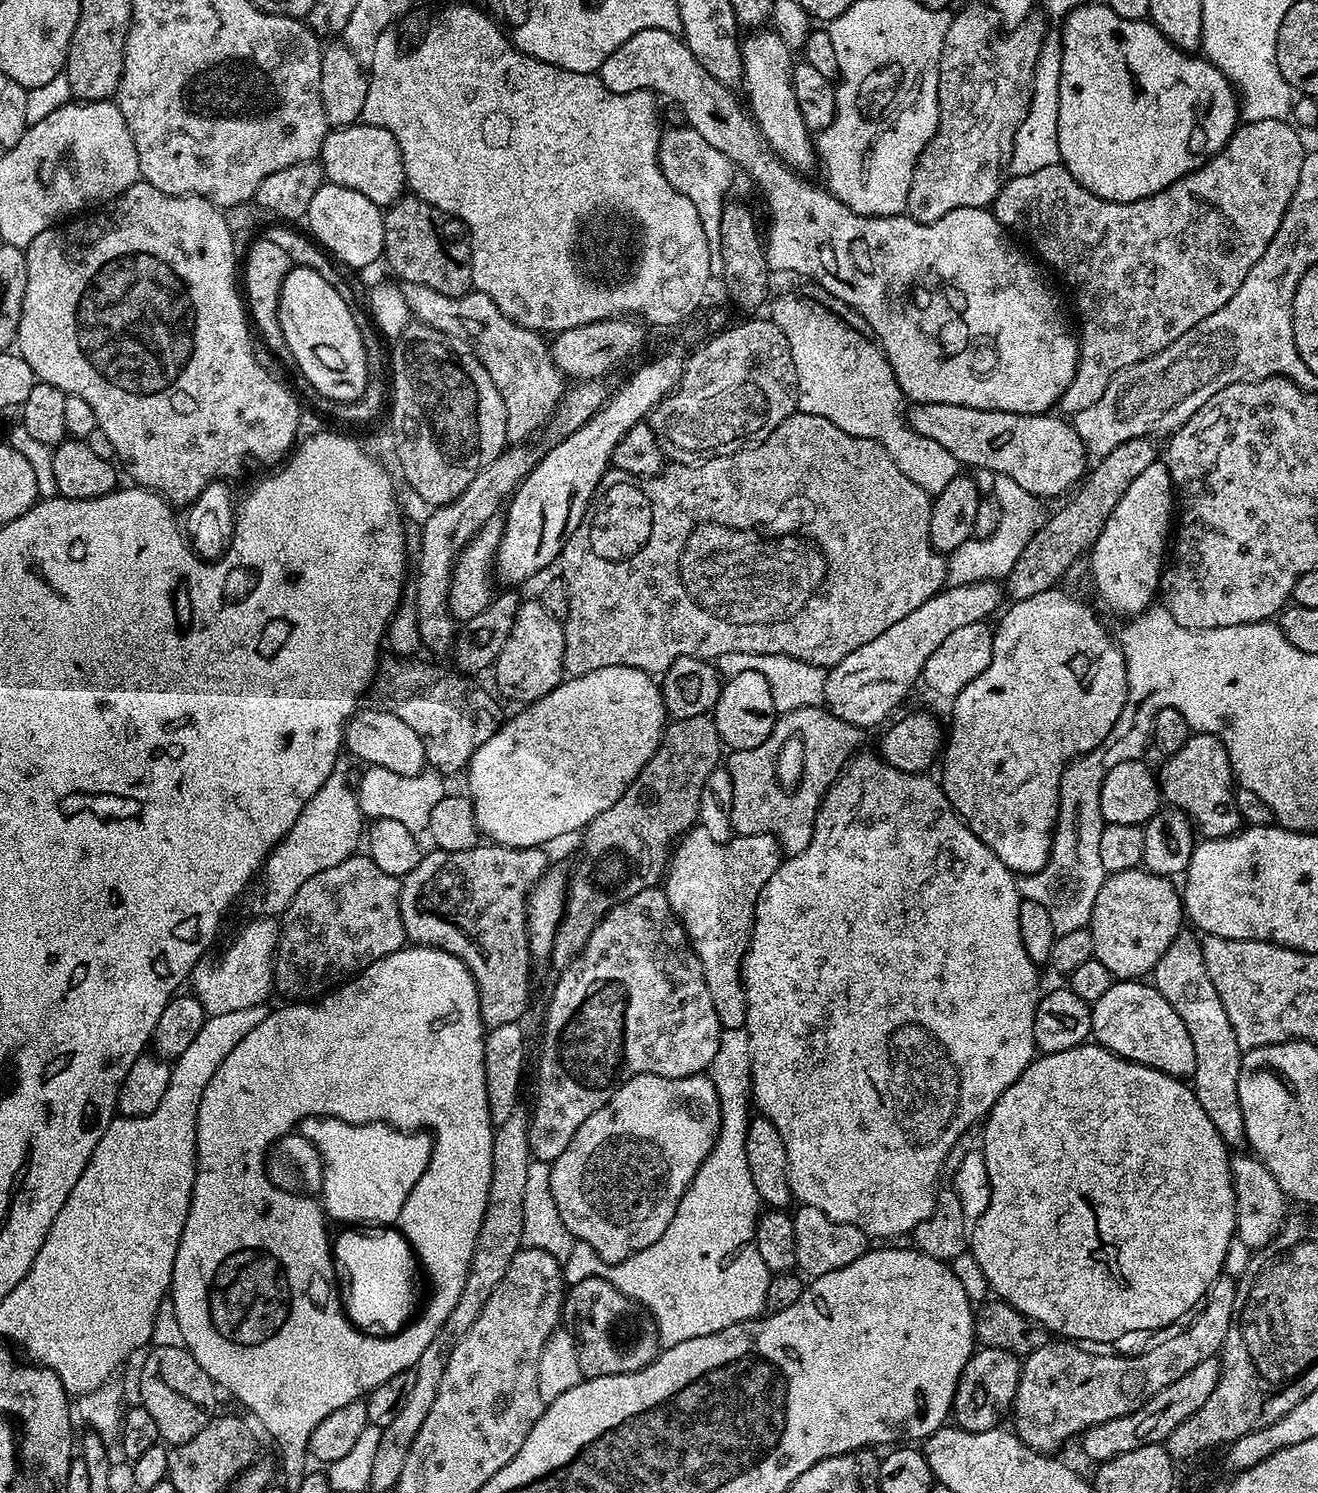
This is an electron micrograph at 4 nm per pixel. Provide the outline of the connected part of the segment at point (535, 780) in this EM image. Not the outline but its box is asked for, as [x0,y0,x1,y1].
[466,666,666,848]

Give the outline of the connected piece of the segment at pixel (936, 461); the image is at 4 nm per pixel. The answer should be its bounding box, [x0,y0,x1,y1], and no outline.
[770,296,957,494]

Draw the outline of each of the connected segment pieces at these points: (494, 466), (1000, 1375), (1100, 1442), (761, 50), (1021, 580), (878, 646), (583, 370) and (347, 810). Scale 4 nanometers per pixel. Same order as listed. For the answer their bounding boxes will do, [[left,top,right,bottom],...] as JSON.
[[414,446,541,654],[950,1347,1021,1432],[1082,1356,1220,1462],[740,30,817,174],[1004,437,1160,603],[824,580,1001,730],[550,318,645,381],[250,752,364,917]]

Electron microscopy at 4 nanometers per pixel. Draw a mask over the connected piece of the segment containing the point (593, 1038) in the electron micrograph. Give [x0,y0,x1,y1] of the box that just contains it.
[528,887,722,1162]

